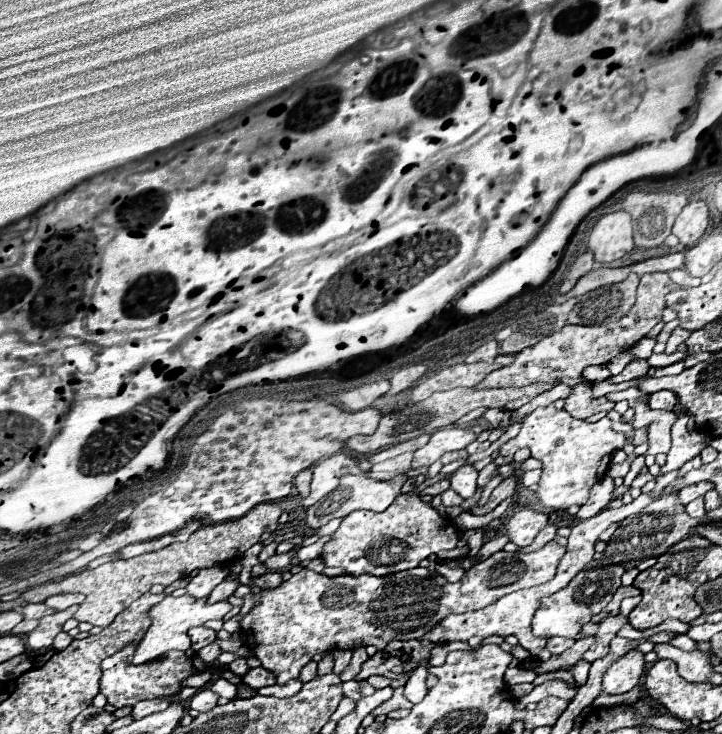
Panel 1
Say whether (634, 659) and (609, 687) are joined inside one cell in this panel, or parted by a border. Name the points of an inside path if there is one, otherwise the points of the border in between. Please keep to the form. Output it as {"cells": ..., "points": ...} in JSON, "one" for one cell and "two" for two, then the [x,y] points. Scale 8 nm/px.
{"cells":"one","points":[[618,674]]}

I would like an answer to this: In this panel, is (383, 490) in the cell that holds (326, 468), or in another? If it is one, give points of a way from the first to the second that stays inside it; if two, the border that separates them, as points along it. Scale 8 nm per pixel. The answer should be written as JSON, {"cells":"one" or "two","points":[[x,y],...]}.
{"cells":"two","points":[[321,499],[332,495],[334,490],[339,487],[340,480],[345,475],[363,474],[368,476]]}

